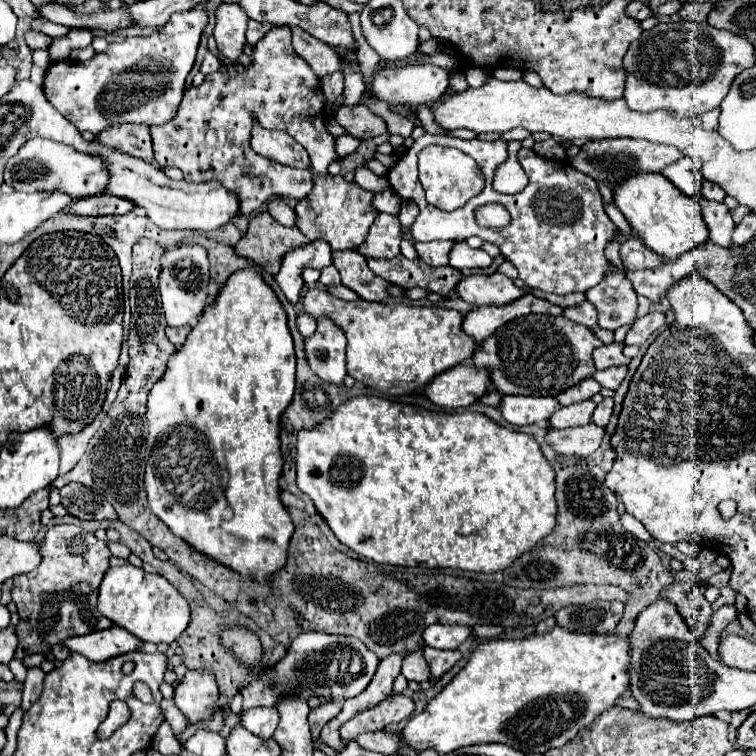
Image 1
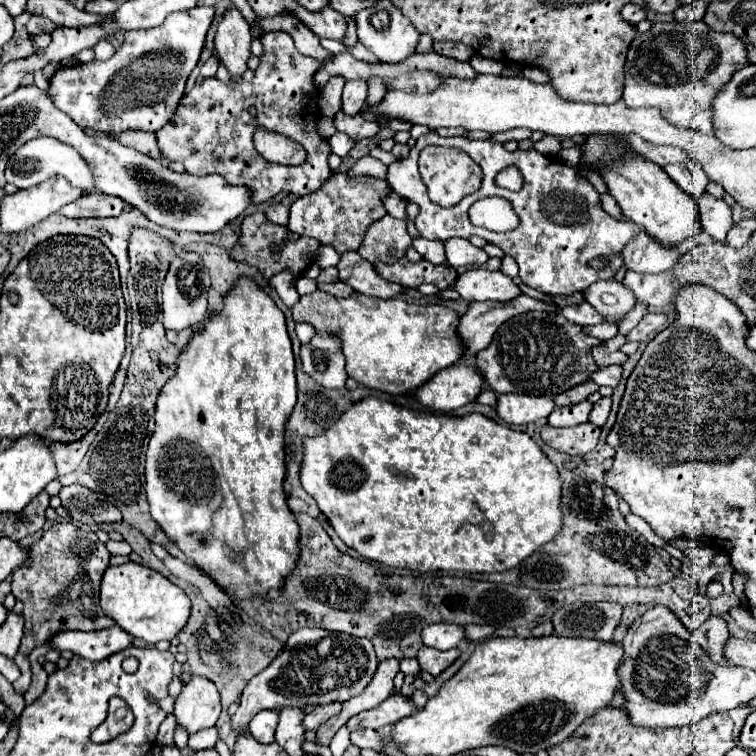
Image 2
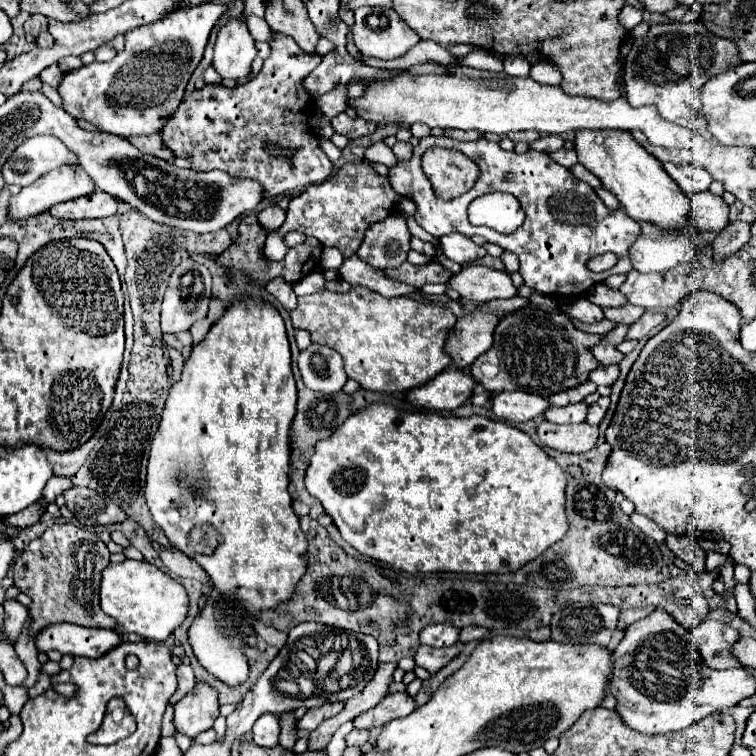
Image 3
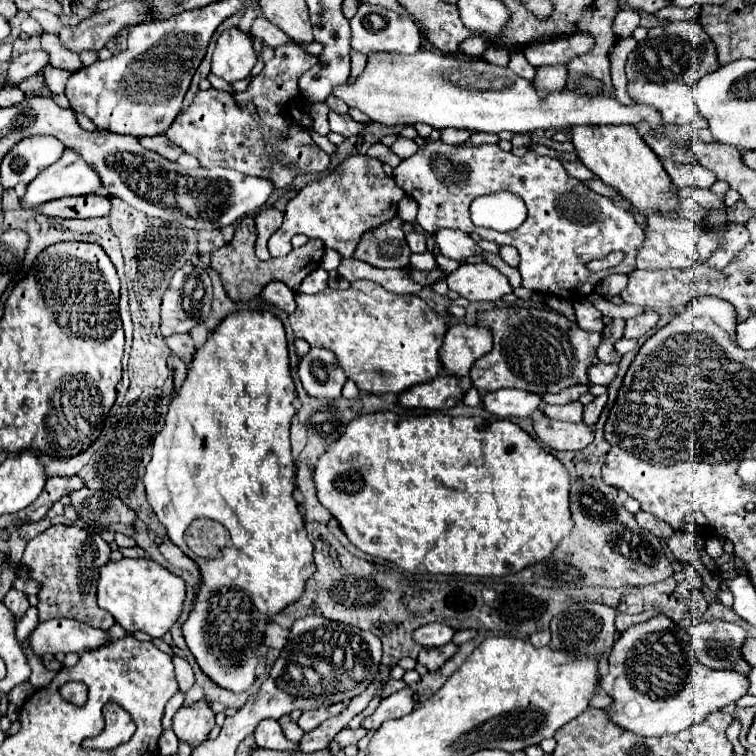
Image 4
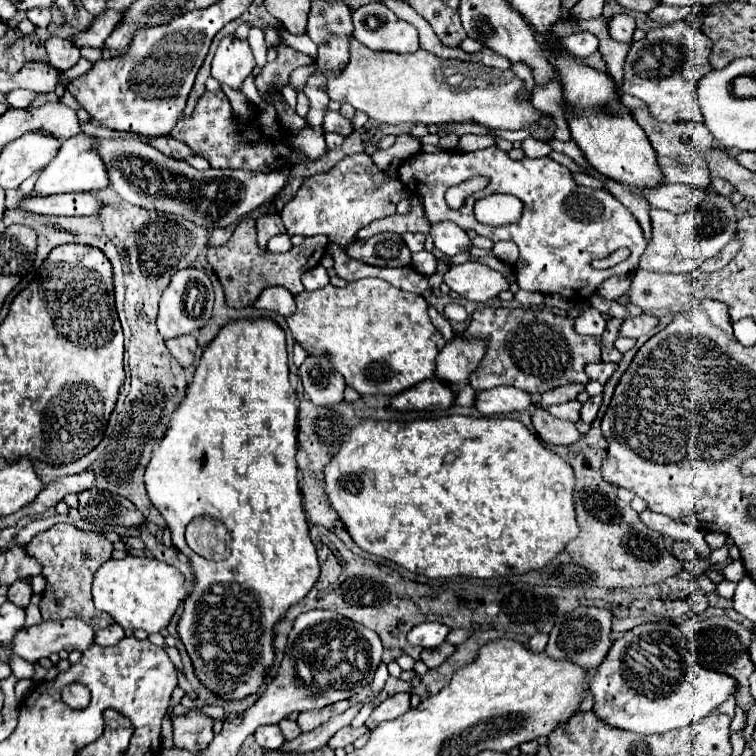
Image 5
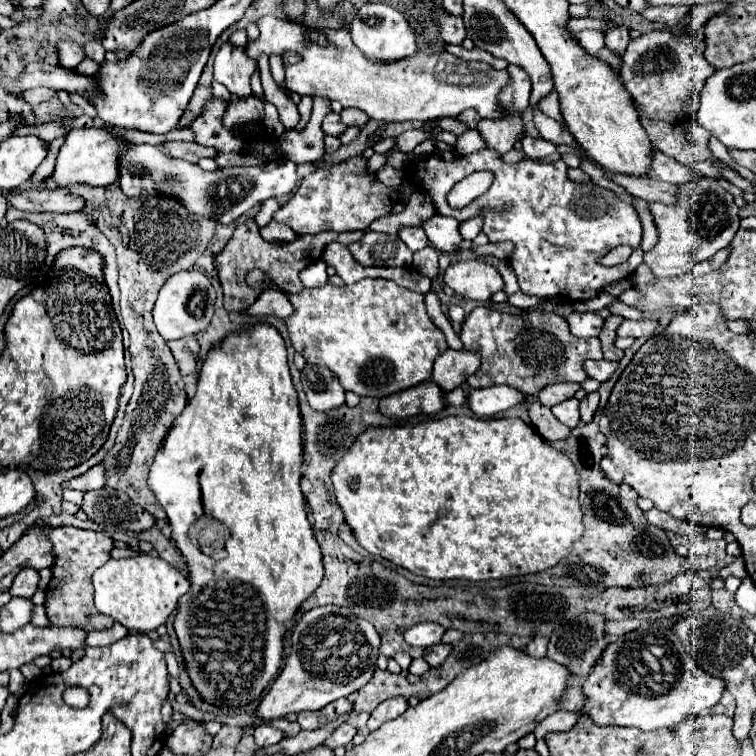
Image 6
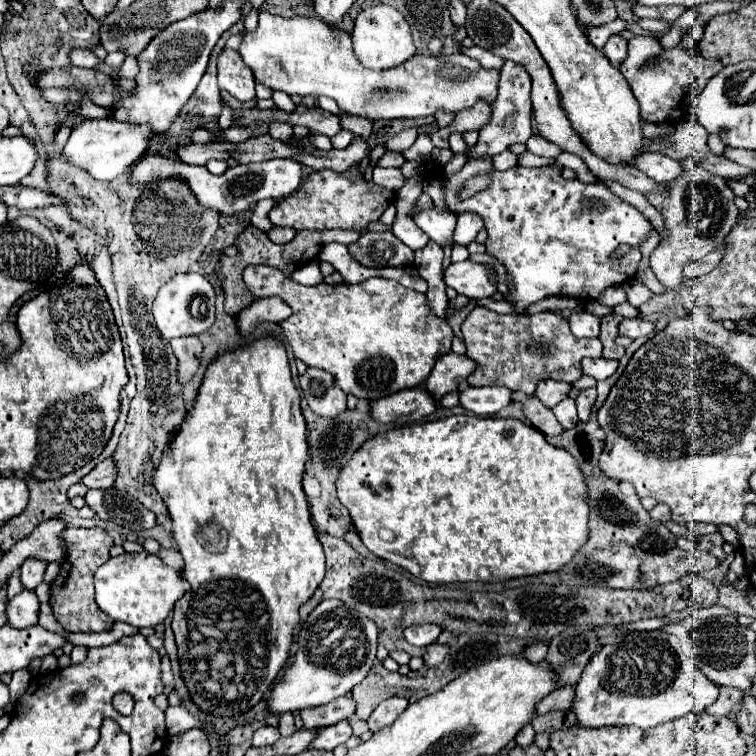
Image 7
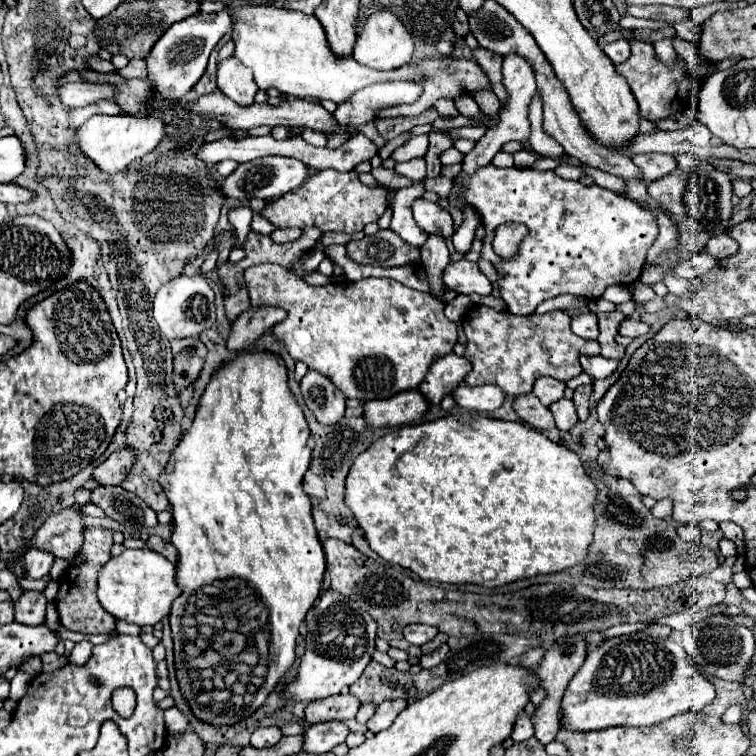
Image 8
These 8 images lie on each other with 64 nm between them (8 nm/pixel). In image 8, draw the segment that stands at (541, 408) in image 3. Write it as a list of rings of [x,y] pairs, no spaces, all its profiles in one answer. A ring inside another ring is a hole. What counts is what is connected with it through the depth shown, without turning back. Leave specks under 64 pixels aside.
[[[458,386],[454,392],[452,392],[454,400],[458,406],[466,408],[466,410],[476,410],[476,412],[494,412],[498,410],[502,404],[504,404],[504,390],[502,388],[496,388],[496,386]]]

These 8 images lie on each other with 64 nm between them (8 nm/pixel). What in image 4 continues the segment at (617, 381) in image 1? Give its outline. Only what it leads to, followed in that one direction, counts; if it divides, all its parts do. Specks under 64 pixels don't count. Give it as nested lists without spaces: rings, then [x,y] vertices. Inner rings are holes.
[[[596,364],[594,368],[588,370],[588,378],[590,378],[590,384],[602,384],[602,386],[608,386],[618,374],[618,364]]]

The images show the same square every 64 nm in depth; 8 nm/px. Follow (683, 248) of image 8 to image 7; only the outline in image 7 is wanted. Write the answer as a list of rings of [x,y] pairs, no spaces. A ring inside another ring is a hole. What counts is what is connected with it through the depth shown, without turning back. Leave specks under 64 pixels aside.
[[[684,160],[684,174],[668,182],[666,188],[666,194],[648,194],[648,202],[662,214],[666,228],[666,238],[650,256],[650,268],[666,288],[678,288],[684,266],[710,254],[726,240],[738,222],[738,208],[734,206],[734,194],[726,186],[726,180],[706,172],[694,160]]]

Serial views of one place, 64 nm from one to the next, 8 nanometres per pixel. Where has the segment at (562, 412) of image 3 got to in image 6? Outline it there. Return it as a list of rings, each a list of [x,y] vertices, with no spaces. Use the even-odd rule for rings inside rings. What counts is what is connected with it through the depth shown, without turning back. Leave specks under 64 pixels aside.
[[[570,398],[570,400],[564,400],[562,404],[556,404],[552,408],[552,412],[554,412],[554,416],[562,424],[566,424],[570,428],[576,428],[576,424],[580,422],[580,416],[578,416],[578,400],[576,398]]]

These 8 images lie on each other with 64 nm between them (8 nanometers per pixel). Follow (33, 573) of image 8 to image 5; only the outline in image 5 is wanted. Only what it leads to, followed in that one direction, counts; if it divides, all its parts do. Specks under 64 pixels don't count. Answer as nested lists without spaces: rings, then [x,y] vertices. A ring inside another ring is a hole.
[[[16,580],[16,584],[8,588],[8,600],[14,604],[20,604],[20,608],[26,608],[30,604],[30,596],[32,596],[32,590],[26,580]]]

